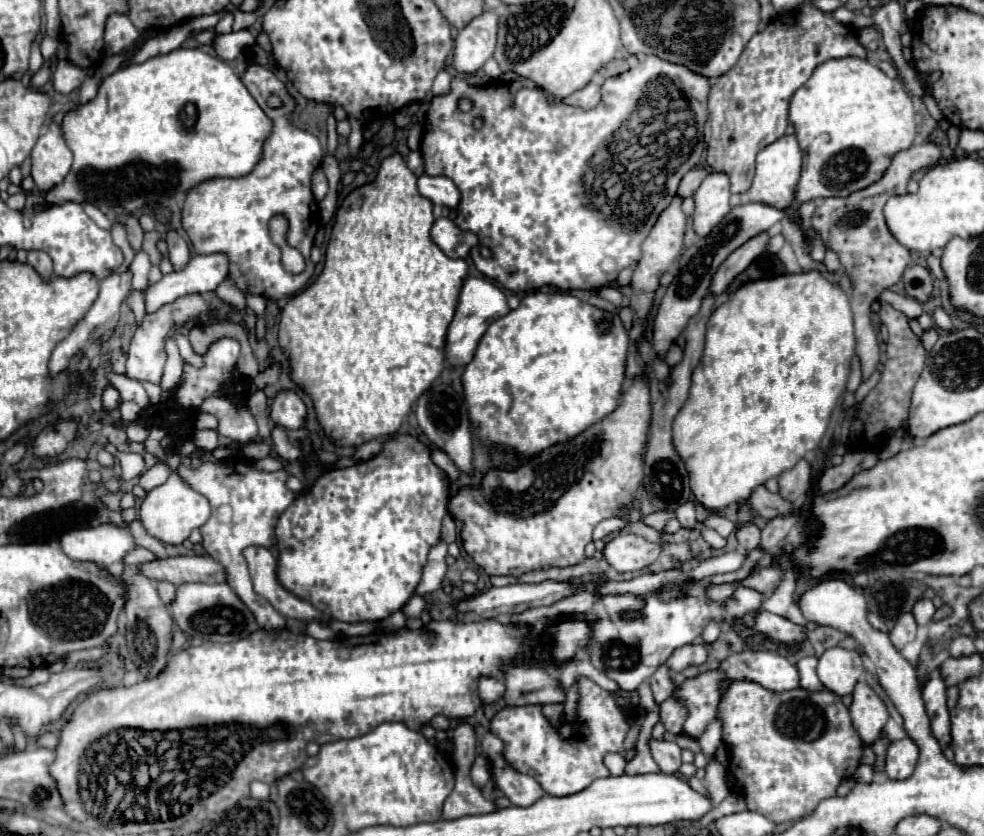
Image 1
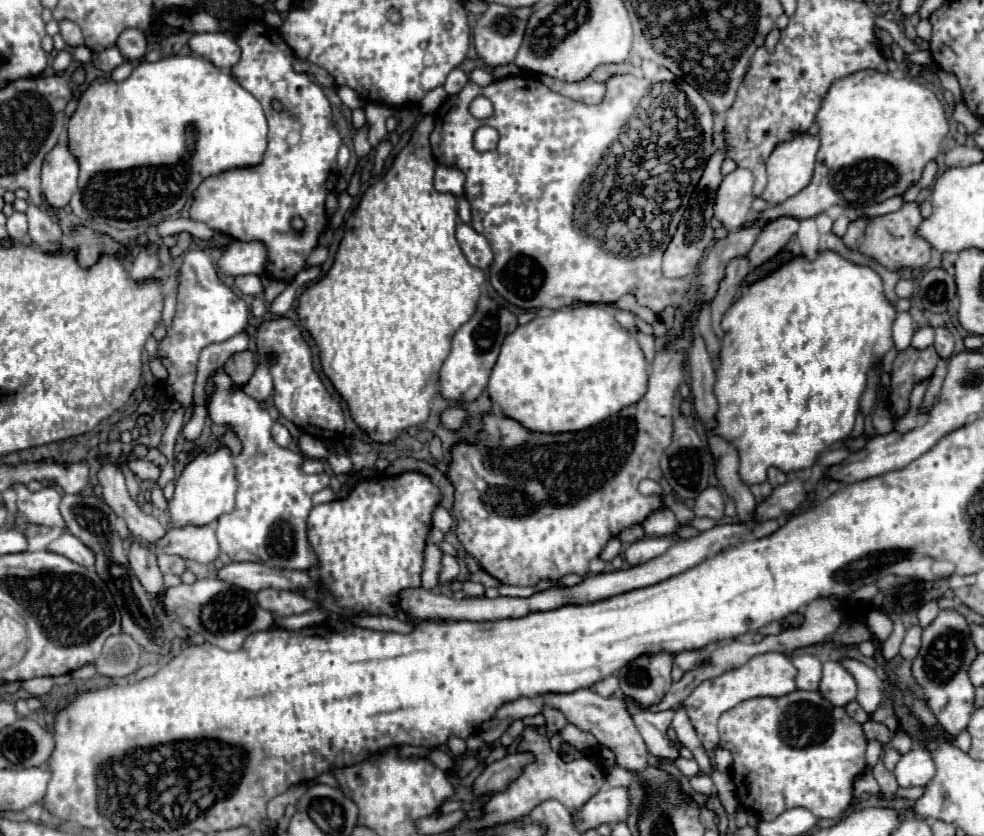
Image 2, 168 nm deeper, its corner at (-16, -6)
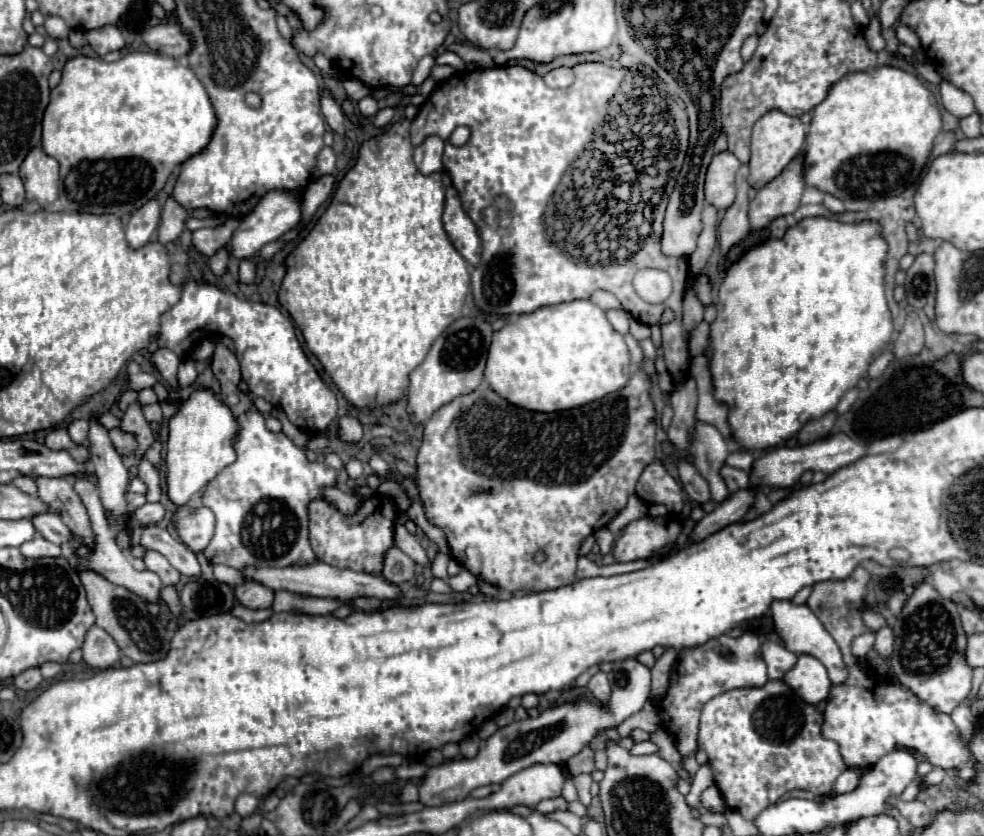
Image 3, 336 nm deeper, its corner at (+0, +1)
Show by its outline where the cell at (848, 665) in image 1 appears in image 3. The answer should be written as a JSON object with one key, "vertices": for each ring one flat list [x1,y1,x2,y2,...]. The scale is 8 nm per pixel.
{"vertices":[[808,654,798,656,796,666,792,666,792,670,788,670,782,680,792,686,792,690,796,690,796,694,800,694,800,698,804,698,808,704,822,702,832,686,822,662]]}

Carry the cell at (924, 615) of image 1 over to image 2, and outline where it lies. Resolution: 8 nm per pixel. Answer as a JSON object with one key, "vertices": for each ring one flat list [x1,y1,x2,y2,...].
{"vertices":[[928,601,926,605,922,605,920,607,920,611,918,611,918,621,920,621,920,625,922,627,928,627,934,619,936,619,936,615,938,615,938,601]]}

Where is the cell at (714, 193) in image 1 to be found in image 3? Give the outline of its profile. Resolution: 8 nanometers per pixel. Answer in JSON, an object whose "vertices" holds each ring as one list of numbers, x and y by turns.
{"vertices":[[724,150,714,154,708,166,706,184,704,184,708,204,714,204,716,208,726,210,734,202,734,196,736,196,734,178,738,168,740,168,740,162,732,152]]}

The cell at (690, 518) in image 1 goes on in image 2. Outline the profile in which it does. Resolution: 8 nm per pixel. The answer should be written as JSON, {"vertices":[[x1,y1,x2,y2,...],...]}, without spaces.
{"vertices":[[708,487,700,493,700,497,694,503,694,515,696,517,712,517,712,519,722,519,724,517,724,497,720,489]]}

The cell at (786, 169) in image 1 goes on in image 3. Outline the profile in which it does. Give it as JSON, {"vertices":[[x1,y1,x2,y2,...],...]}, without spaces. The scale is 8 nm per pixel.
{"vertices":[[780,110,766,112,752,130,752,154,750,154,750,176,748,182,752,188,762,188,770,180,774,180,786,166,792,162,792,158,802,150,804,138,806,138,806,126,800,122,800,118,786,116]]}

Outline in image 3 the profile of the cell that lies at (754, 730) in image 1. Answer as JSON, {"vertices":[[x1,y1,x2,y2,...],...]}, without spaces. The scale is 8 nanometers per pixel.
{"vertices":[[782,680,760,688,724,692,704,704,698,746,708,754,708,766,728,808,754,820,786,790,810,790,818,796,834,792,836,778,846,770,840,748,822,738,822,714,806,704]]}

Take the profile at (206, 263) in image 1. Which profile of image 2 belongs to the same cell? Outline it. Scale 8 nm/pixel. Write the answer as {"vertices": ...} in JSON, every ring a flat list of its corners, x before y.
{"vertices":[[232,241,226,249,222,249,222,255,218,259,218,273,222,277,240,277,248,273,260,275,264,271,264,261,266,249,262,243]]}

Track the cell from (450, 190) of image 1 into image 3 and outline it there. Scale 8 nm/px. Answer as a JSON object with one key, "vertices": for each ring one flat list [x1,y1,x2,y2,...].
{"vertices":[[428,136,420,146,414,148,414,164,422,174,432,174,442,170,444,140,438,136]]}

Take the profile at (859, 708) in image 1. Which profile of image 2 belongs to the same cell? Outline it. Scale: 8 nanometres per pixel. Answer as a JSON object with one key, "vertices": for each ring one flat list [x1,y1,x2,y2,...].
{"vertices":[[844,659,842,665,854,675,854,679,858,683,858,697,856,697,856,701,862,705,862,709,866,713,874,713,886,701,882,679,874,673,874,669,870,669,868,665,864,665,860,661]]}

